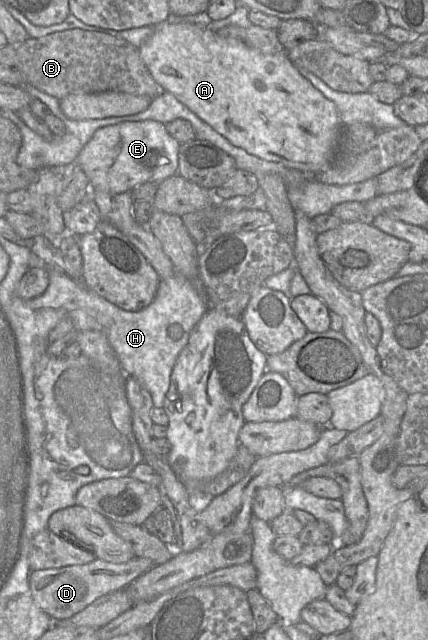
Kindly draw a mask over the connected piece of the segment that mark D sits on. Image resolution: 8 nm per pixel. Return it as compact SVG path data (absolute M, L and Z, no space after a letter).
M139 557L126 563L110 563L96 558L84 565L32 571L30 590L35 604L54 621L67 620L97 599L125 589L153 566L155 565L149 559Z

